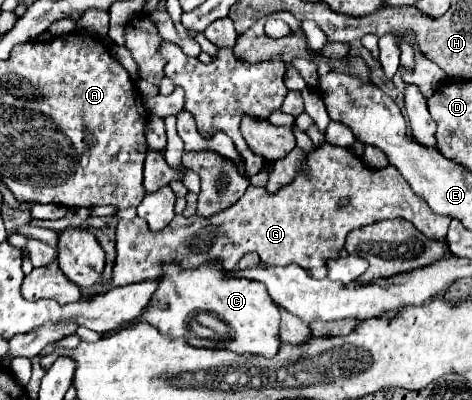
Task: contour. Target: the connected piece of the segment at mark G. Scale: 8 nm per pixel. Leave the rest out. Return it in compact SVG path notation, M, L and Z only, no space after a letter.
M324 144L316 148L312 154L308 154L308 174L296 176L296 180L284 186L280 192L268 194L264 188L248 186L244 196L224 212L218 212L210 218L180 216L180 224L176 224L176 238L154 238L154 234L148 230L142 218L134 218L130 222L120 220L116 226L116 260L114 260L112 282L100 294L142 280L158 280L164 274L162 270L164 264L180 264L186 270L186 268L198 268L206 262L220 262L222 270L230 272L236 268L238 260L246 252L258 252L264 264L278 264L278 266L298 264L312 278L324 278L326 260L338 258L338 252L344 248L344 240L350 230L386 218L404 218L412 222L422 234L426 234L426 238L434 238L434 240L444 240L446 230L450 226L450 218L434 214L430 206L426 206L426 200L418 198L418 194L410 190L410 184L398 174L398 170L394 170L394 166L372 170L352 150Z

